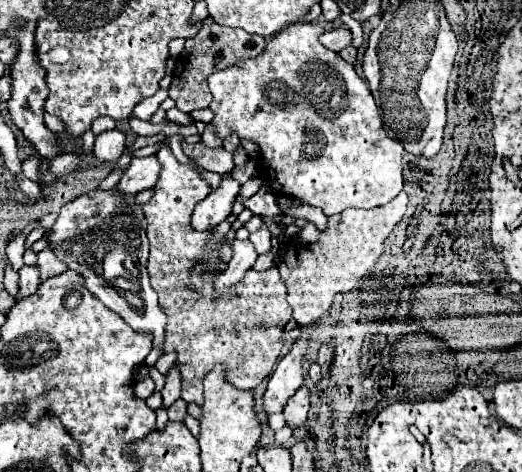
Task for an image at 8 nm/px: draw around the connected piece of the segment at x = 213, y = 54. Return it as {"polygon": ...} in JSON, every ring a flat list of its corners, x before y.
{"polygon":[[206,18,202,28,198,30,198,34,194,38,186,40,184,50,176,60,174,78,170,84,170,98,176,102,176,108,186,114,208,108,212,102,212,92,208,90,208,82,206,82,208,76,218,70,230,68,242,60,258,56,264,50,264,46,266,46,266,38,248,34,244,30,224,28,224,26,218,26,212,18]]}

